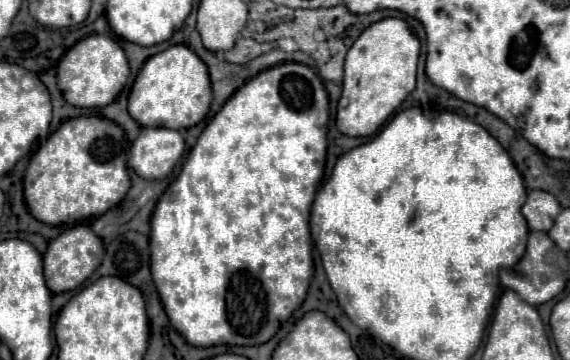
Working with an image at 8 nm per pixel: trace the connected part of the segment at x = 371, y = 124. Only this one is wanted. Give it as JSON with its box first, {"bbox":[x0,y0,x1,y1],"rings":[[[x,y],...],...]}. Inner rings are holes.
{"bbox":[336,18,420,136],"rings":[[[384,18],[370,24],[346,54],[336,128],[348,136],[376,134],[390,118],[390,114],[416,88],[419,55],[420,42],[412,36],[404,20]]]}

